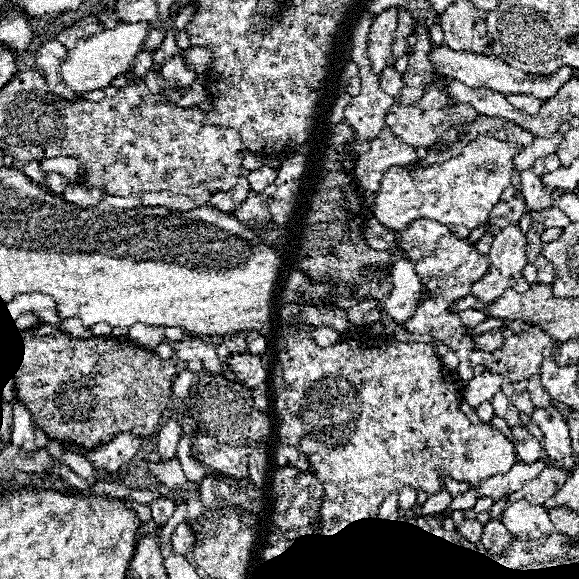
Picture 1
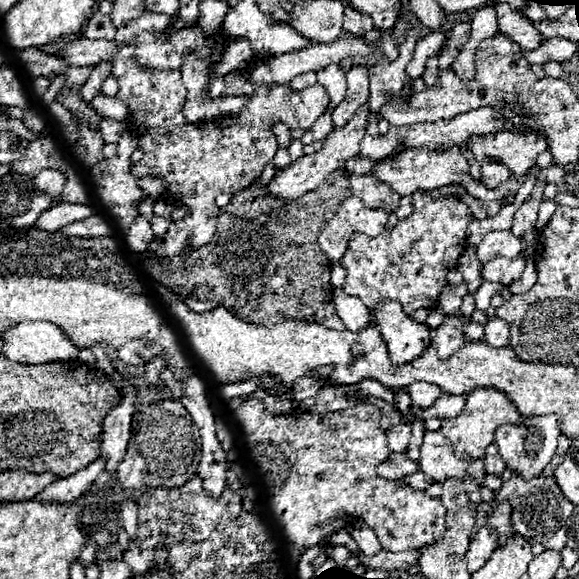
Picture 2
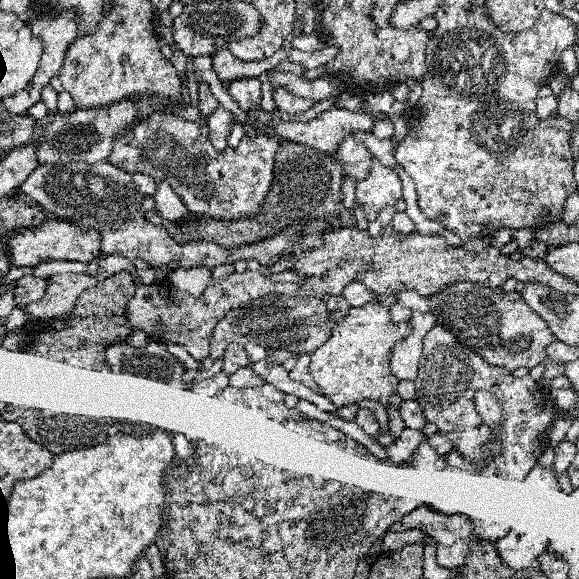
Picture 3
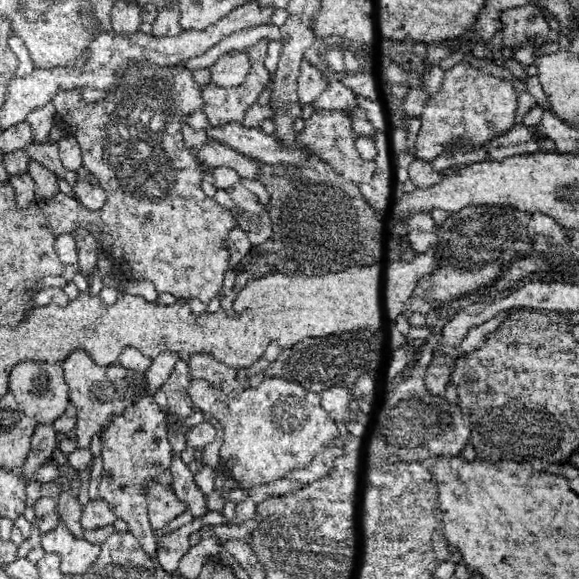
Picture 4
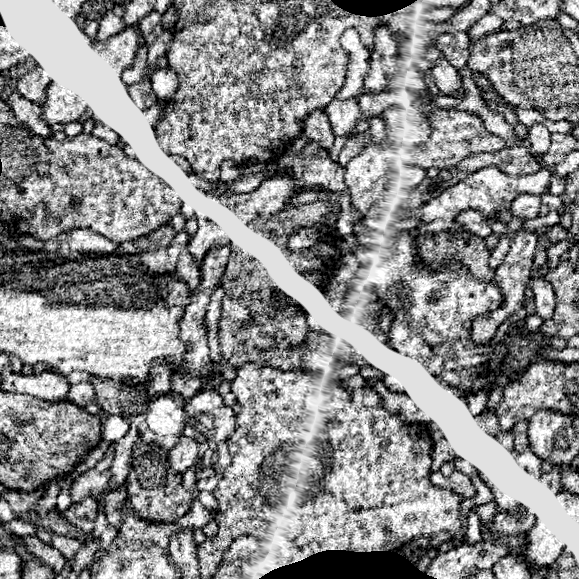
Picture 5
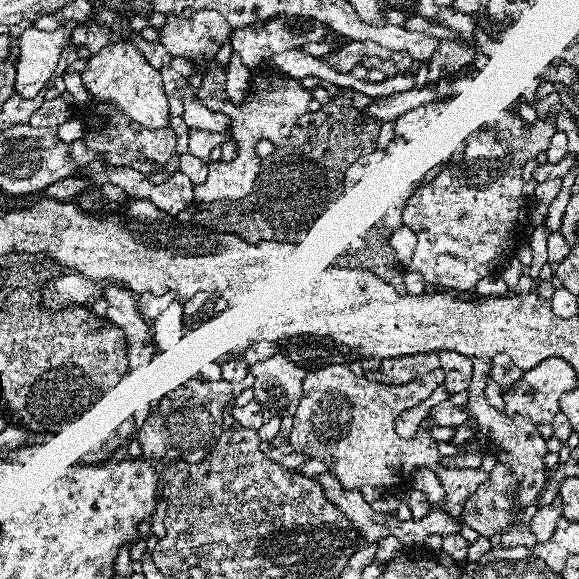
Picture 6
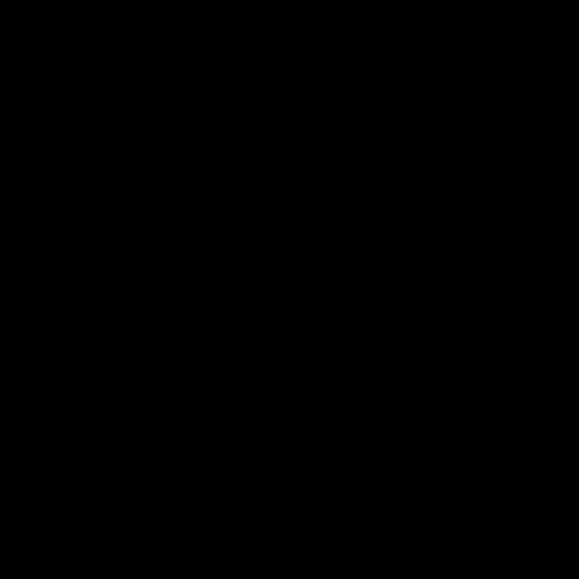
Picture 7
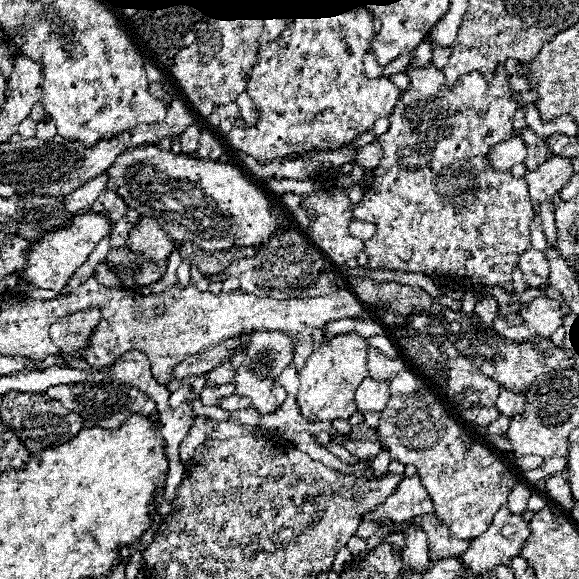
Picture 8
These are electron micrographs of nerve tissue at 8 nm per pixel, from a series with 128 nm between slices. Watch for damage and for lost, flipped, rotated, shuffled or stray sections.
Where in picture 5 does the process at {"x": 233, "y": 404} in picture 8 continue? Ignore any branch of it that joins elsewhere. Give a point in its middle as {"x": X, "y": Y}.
{"x": 182, "y": 458}

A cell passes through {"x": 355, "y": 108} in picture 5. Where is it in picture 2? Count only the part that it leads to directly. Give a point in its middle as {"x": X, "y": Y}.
{"x": 332, "y": 77}

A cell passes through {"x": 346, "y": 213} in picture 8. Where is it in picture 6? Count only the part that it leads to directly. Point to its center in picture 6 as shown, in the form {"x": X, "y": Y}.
{"x": 403, "y": 241}

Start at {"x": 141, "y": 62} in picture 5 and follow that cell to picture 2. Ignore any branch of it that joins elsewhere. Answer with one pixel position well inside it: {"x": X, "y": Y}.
{"x": 99, "y": 27}

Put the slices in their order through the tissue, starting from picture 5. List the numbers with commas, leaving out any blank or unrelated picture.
5, 1, 2, 6, 4, 3, 8

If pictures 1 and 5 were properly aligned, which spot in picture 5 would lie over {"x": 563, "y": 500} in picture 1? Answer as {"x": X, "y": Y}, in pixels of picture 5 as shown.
{"x": 513, "y": 554}

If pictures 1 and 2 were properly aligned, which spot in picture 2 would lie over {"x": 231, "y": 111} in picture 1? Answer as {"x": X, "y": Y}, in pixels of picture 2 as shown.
{"x": 147, "y": 161}

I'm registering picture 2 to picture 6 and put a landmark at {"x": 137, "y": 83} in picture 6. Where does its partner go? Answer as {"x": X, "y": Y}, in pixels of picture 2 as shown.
{"x": 81, "y": 143}

